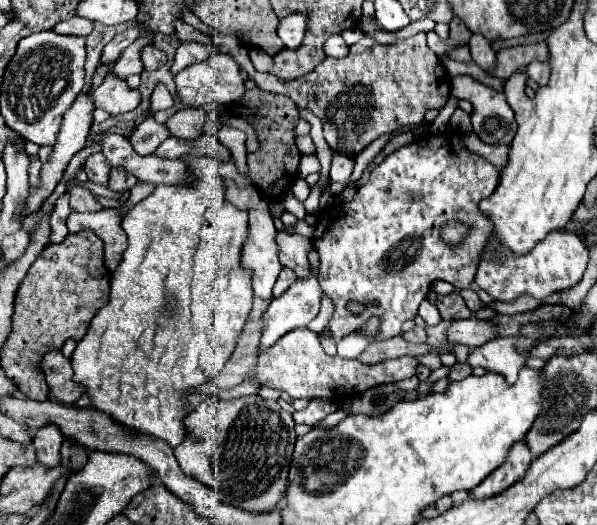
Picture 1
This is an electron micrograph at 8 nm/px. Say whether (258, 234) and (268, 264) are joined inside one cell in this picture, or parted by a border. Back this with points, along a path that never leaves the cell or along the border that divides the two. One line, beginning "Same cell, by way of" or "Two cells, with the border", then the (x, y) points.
Same cell, by way of (264, 256)

